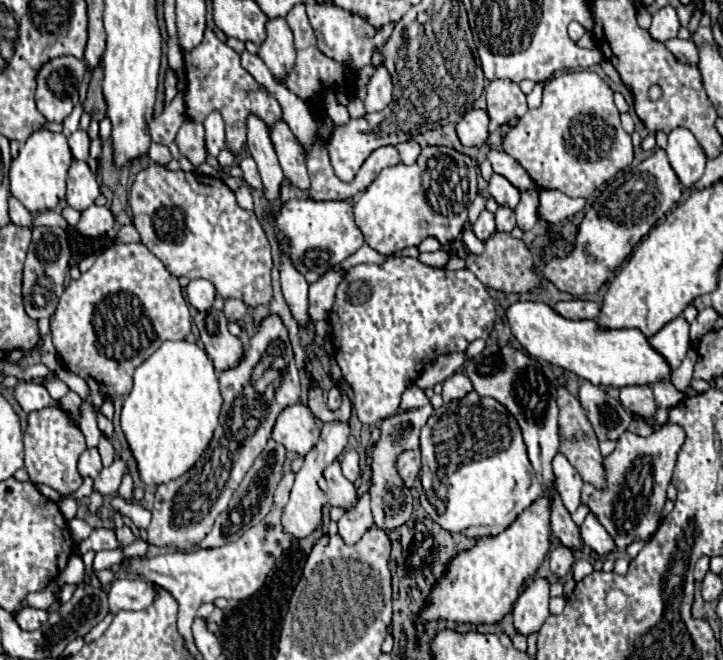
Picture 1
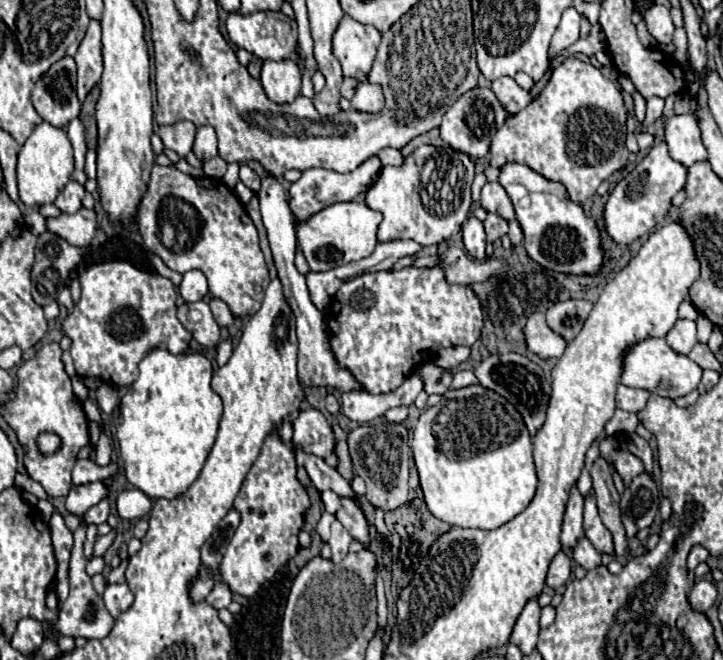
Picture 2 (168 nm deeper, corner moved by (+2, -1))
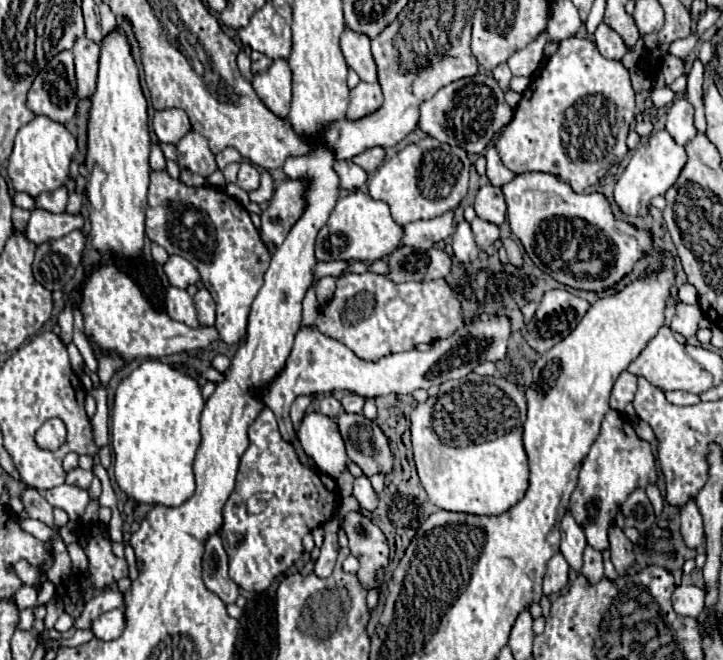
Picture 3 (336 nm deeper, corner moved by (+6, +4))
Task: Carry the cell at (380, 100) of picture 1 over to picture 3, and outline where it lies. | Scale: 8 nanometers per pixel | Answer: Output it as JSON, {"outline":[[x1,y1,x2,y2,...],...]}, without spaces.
{"outline":[[359,82,351,90,351,102,349,102,347,118,349,120,361,120,361,118,373,114,377,108,381,108,381,104,383,104,381,86,379,84]]}

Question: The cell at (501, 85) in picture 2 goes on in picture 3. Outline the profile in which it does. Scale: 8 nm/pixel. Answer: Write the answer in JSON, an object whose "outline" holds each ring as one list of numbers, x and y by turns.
{"outline":[[499,64,495,70,493,70,493,76,495,76,495,80,499,82,499,86,503,88,503,90,509,90,509,80,511,80,511,70,509,70,509,66,507,64]]}

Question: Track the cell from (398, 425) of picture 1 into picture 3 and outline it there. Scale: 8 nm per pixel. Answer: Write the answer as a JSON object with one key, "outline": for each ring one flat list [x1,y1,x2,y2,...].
{"outline":[[341,412,337,416,337,426,345,440,349,460,359,464,365,476,373,476,377,472,391,472,391,448,377,422,367,420,363,414]]}

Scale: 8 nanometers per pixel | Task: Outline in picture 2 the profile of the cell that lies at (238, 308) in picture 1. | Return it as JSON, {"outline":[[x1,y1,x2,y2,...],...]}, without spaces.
{"outline":[[211,299,211,301,209,301,209,307,211,307,211,311,213,311,215,321,217,321,221,327,229,327,229,325,233,325,235,317,233,317,231,309,229,309,221,299]]}

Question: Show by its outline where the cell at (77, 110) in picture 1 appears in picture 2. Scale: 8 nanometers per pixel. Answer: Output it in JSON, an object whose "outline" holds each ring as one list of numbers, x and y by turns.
{"outline":[[91,19,89,29,85,33,85,39,79,45,79,51,75,55,75,63,79,67,76,93,79,101,84,101,87,93,99,83,101,71,103,71,103,57,101,57,101,23,97,19]]}

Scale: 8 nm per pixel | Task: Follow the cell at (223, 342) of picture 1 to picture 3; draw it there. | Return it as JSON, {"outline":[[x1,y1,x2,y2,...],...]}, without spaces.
{"outline":[[169,288,167,298,165,298,165,306,167,306,167,314,173,320,183,322,183,324,193,326,193,328,199,326,193,298,185,290,181,290,181,288]]}

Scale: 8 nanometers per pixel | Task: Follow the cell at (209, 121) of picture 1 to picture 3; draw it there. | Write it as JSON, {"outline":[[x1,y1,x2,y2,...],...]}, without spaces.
{"outline":[[189,132,177,142,177,166,181,170,191,170,203,178,211,176,217,170,217,162,213,152,207,146,205,136,199,132]]}

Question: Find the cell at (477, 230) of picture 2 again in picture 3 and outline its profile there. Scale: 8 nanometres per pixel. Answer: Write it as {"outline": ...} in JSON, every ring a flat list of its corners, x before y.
{"outline":[[459,222,457,224,457,230,453,234,453,254,459,262,473,262,477,260,479,256,479,248,475,244,475,238,473,238,473,232,471,232,471,226,469,222]]}

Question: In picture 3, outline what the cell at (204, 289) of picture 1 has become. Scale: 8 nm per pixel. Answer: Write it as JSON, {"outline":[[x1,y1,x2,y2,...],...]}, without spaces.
{"outline":[[169,256,169,260,163,264,163,272,167,274,169,284,177,288,187,288,189,284,195,284,199,280,195,266,181,256]]}

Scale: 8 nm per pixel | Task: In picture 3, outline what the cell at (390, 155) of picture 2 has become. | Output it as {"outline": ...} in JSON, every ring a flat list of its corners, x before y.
{"outline":[[379,146,367,148,365,152,361,152,361,154,357,154,357,156,351,158,351,162,355,162,357,166,361,166,367,174,375,172,375,170,381,166,383,160,385,160,385,150,379,148]]}

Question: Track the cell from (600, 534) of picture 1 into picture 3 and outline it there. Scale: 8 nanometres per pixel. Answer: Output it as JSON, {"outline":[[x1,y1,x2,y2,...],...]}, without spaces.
{"outline":[[609,410,605,414,605,420,601,424,601,434,595,440,595,444,589,450,587,460,583,462,579,484,571,496,569,512,577,520,577,524,583,528,589,546,597,548,599,552,609,548,607,534,609,528,615,524,615,516,619,512,619,506,627,500,627,496,637,488,647,488,647,484,655,484,659,478,655,468,655,456,651,450,651,444,641,440,631,422,623,418,617,410]]}

